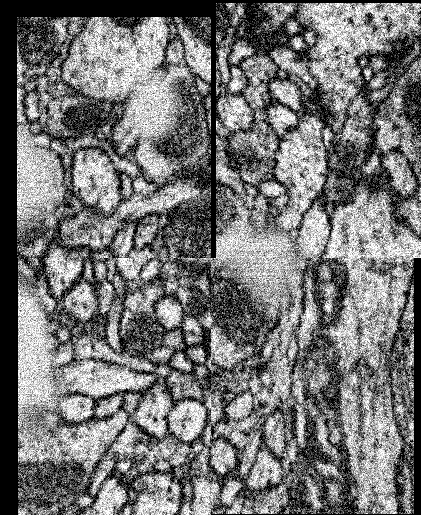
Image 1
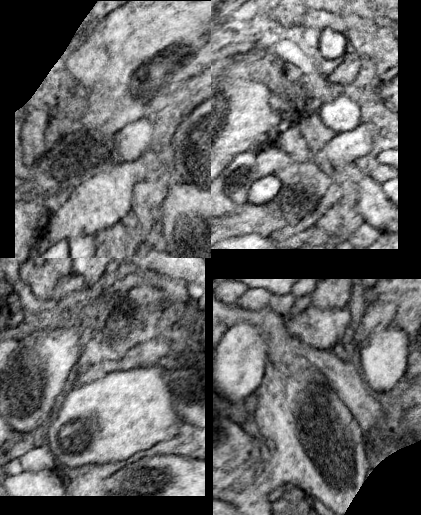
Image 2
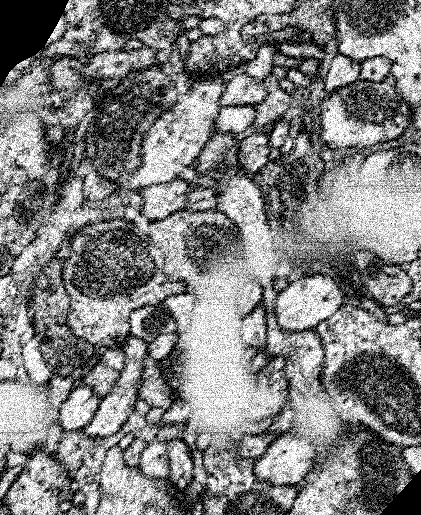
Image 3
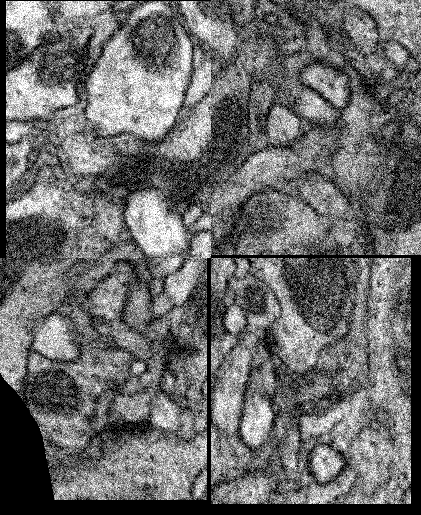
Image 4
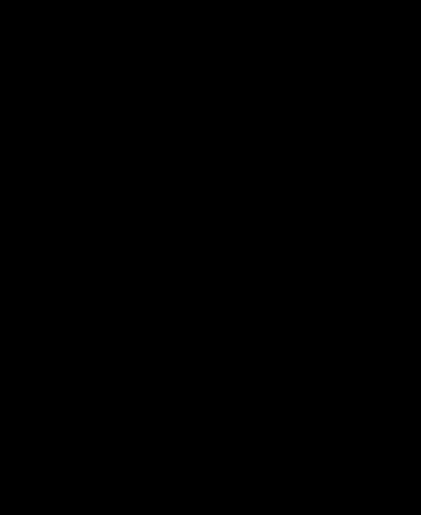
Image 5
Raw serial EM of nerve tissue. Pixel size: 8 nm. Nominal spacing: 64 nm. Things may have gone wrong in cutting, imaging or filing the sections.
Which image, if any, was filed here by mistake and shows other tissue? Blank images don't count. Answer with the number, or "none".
none

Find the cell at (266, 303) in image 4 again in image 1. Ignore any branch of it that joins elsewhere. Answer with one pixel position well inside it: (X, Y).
(195, 305)

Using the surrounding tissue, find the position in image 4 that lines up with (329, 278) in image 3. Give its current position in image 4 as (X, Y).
(152, 188)

